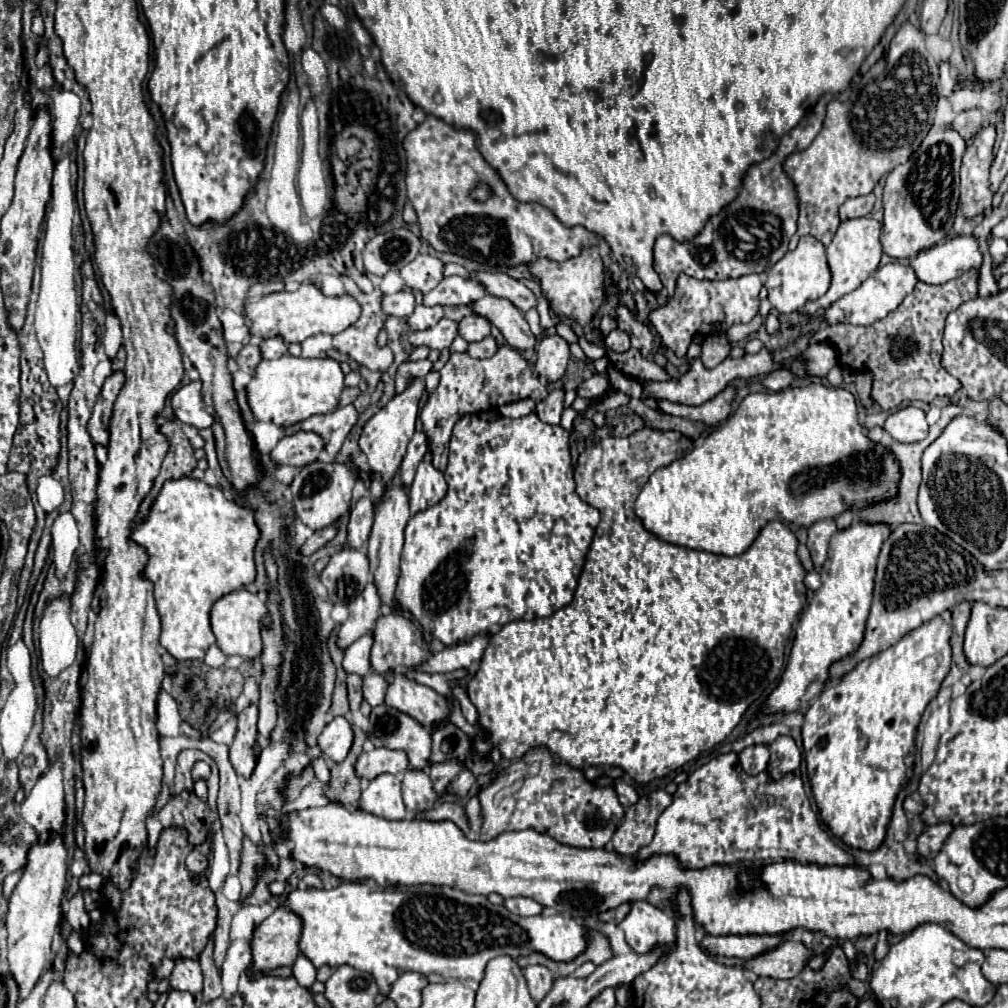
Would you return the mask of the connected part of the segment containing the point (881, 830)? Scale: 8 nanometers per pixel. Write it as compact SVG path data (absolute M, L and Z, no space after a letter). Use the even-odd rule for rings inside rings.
M940 616L932 618L888 650L858 662L844 678L826 686L804 714L804 758L820 818L850 848L872 852L886 838L896 794L906 774L904 758L914 750L916 728L926 704L938 694L940 682L950 670L950 636L952 626Z

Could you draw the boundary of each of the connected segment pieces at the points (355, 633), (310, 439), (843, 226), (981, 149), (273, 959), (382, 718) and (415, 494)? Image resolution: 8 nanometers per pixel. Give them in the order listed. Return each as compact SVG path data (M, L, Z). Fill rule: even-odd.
M368 584L364 592L348 604L348 620L340 626L336 646L340 650L346 650L352 642L356 642L360 636L372 632L376 618L380 616L380 598L374 584Z
M296 432L292 436L284 436L270 452L270 458L278 466L288 464L288 466L302 468L306 464L312 464L322 448L324 448L324 440L318 434Z
M862 216L862 218L854 218L854 220L842 220L838 226L838 232L834 234L832 242L826 246L828 252L828 264L832 270L832 284L830 290L818 298L816 302L808 302L804 306L804 314L814 316L818 314L818 310L828 308L832 302L840 300L844 294L856 290L880 264L880 256L882 256L882 246L880 246L880 232L882 232L882 224L878 220L874 220L872 216Z
M986 126L962 156L960 208L968 218L984 214L984 210L992 206L994 194L988 186L988 174L994 160L994 140L996 140L994 126Z
M276 908L256 930L250 942L254 972L270 972L280 966L292 966L298 950L302 920L288 908Z
M386 704L372 708L368 740L374 746L402 748L410 758L410 766L416 770L430 768L430 730L418 724L412 716L398 712L396 708L390 708Z
M420 462L416 470L416 478L410 486L410 512L416 514L438 504L446 494L446 480L440 470L436 470L430 462Z

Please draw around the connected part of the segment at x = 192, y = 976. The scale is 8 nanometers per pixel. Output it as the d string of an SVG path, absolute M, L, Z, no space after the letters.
M178 958L178 960L174 960L174 970L168 980L170 980L170 988L196 994L202 990L200 964L196 960Z

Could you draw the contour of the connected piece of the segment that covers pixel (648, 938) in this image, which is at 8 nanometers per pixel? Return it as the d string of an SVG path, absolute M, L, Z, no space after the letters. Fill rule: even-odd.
M634 902L630 914L620 922L626 942L638 954L648 954L656 946L670 946L676 942L676 920L670 912L660 910L648 902Z

